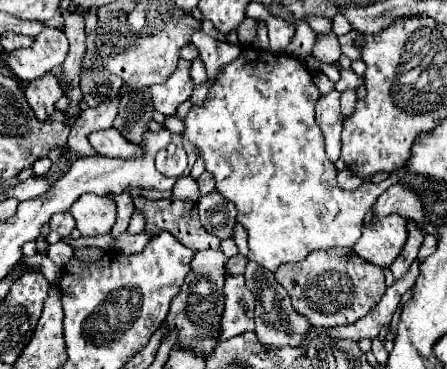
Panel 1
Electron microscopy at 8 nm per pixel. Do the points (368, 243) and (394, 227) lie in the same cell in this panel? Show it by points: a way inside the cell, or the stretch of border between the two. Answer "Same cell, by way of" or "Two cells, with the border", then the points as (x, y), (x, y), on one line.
Same cell, by way of (383, 238)

